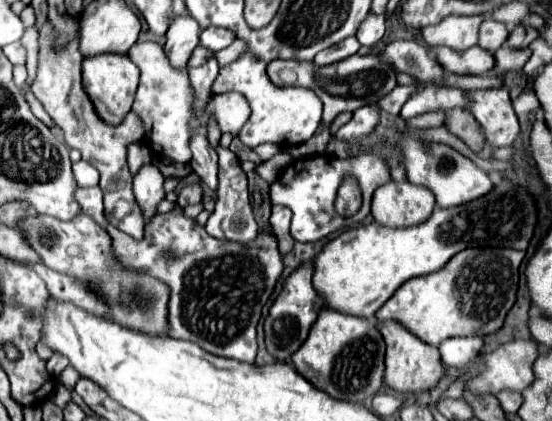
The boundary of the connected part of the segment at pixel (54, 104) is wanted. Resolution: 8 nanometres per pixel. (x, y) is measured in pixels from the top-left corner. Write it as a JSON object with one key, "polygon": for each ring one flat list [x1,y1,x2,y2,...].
{"polygon":[[47,22,39,36,39,70,37,78,33,82,33,94,43,104,47,114,53,118,53,122,63,130,65,144,69,148,77,148,83,156,83,160,91,162,101,174,99,188,105,194,105,216,107,220,117,226,119,230,127,232,133,238,143,238,145,218,143,210,137,206,137,200,133,196,133,178,125,164,125,144,137,142,143,138,143,122,135,112,129,112,125,122,121,126,109,126,105,124,97,114,87,98,83,86,81,86,81,62,83,56,77,48,77,40,67,44,65,48,55,48,53,44,55,32,51,30,51,24]]}

